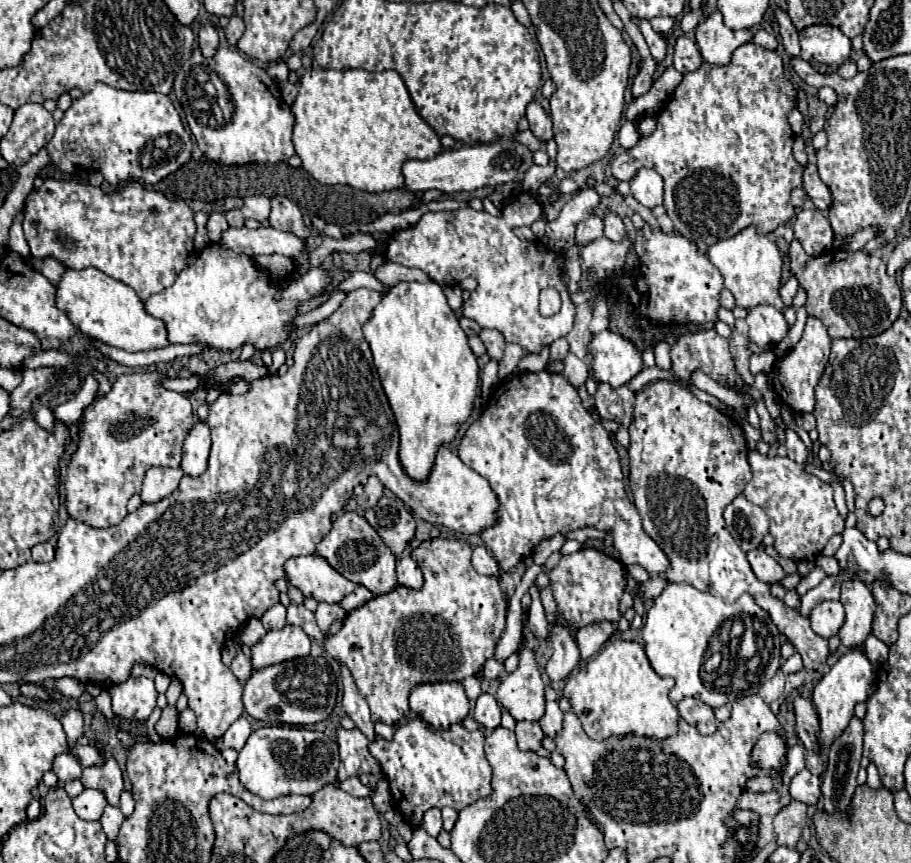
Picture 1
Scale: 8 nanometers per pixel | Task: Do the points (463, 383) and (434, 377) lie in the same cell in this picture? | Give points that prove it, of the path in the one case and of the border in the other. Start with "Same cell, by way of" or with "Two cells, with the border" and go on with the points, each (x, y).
Same cell, by way of (462, 385)

